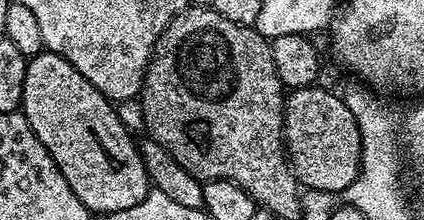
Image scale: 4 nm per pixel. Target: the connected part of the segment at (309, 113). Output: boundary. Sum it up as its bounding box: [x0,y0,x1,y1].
[282,87,362,194]

